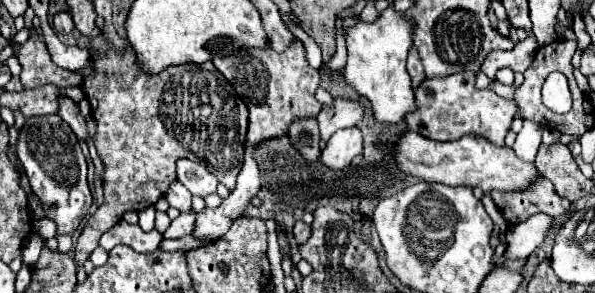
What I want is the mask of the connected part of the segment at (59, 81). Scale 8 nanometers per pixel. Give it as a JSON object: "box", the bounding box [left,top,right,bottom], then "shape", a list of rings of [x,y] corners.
{"box":[16,33,248,265],"shape":[[[30,33],[30,39],[22,45],[16,47],[16,57],[22,65],[20,81],[24,89],[34,89],[46,83],[52,83],[56,87],[66,87],[66,85],[80,85],[88,89],[88,99],[92,103],[92,115],[98,123],[98,133],[96,133],[96,151],[104,163],[104,203],[98,207],[98,211],[86,221],[76,249],[74,249],[74,261],[76,265],[84,265],[88,255],[98,247],[98,239],[102,233],[112,229],[126,211],[142,211],[150,205],[154,205],[170,187],[172,181],[176,181],[176,161],[186,157],[192,161],[202,163],[210,173],[218,177],[220,183],[224,183],[230,191],[236,185],[238,171],[244,163],[244,139],[248,131],[248,107],[242,99],[238,99],[236,91],[230,87],[230,83],[220,75],[220,71],[212,65],[212,61],[200,63],[200,65],[178,65],[178,67],[168,67],[158,75],[146,75],[138,69],[134,51],[132,48],[124,53],[104,53],[104,39],[102,35],[92,37],[92,47],[102,51],[102,55],[96,61],[90,61],[88,67],[92,71],[86,73],[86,69],[78,73],[64,71],[62,67],[54,65],[50,59],[50,53],[46,49],[46,43]]]}

